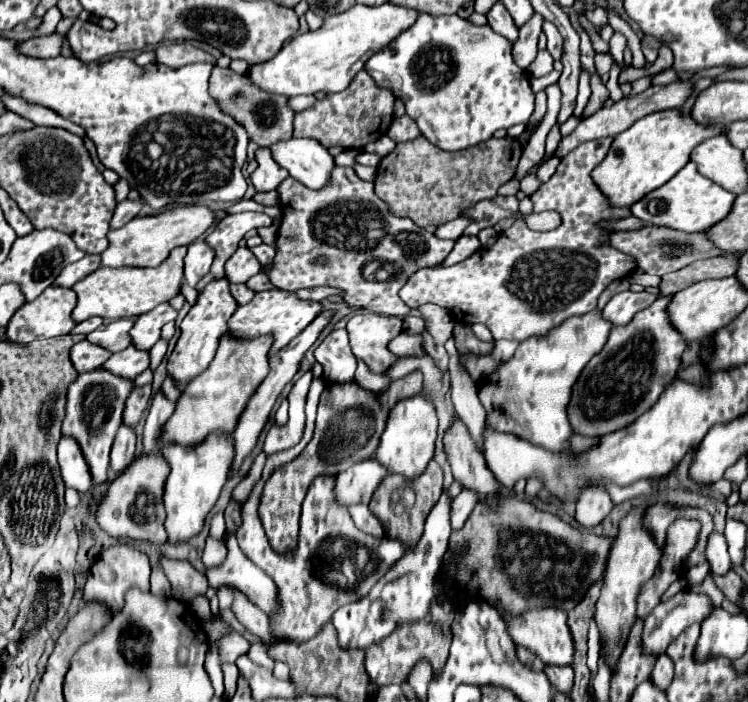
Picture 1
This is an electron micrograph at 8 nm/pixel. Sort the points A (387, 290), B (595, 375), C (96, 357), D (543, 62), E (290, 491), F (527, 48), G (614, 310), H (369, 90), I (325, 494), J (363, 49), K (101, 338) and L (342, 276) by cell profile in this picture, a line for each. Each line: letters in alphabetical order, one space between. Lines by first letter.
A L
B
C
D
E
F
G
H
I
J
K

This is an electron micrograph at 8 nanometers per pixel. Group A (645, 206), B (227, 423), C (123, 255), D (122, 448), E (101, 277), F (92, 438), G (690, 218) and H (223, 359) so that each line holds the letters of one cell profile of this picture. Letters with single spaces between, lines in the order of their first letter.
A G
B H
C
D
E
F

